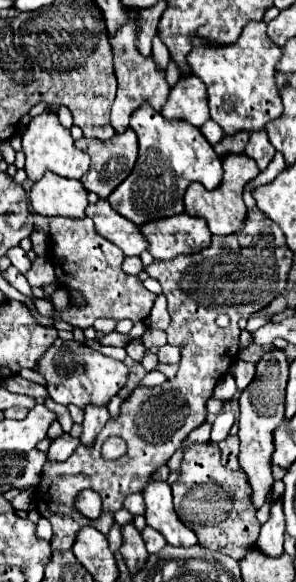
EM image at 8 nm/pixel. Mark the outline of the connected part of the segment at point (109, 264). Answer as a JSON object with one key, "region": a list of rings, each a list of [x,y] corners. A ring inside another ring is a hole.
{"region":[[[52,217],[50,219],[50,261],[56,267],[56,281],[52,285],[44,285],[44,299],[52,301],[52,293],[56,289],[72,289],[80,291],[82,299],[86,305],[76,307],[68,305],[64,311],[56,311],[54,317],[70,323],[76,329],[88,329],[94,325],[96,319],[106,317],[114,321],[130,319],[132,323],[138,323],[148,317],[156,295],[150,293],[138,277],[130,277],[122,271],[122,261],[124,253],[112,245],[108,239],[100,237],[94,229],[94,223],[84,217],[84,219],[66,219],[66,217]],[[56,257],[56,263],[54,263]]]}

